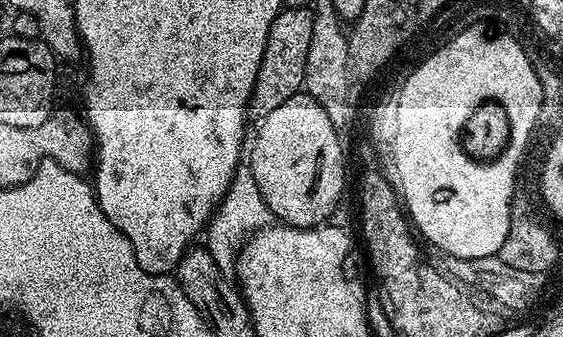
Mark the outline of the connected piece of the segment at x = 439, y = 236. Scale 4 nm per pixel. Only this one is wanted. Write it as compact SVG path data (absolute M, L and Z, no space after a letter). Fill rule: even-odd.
M472 27L462 30L457 36L434 53L415 72L409 74L405 84L399 92L398 105L398 129L391 141L393 146L393 161L397 164L397 177L399 193L403 198L407 217L415 226L416 232L422 238L426 237L435 248L450 258L463 260L479 259L480 257L492 257L497 255L503 247L503 241L507 238L509 229L509 213L512 207L512 198L508 194L507 183L513 177L513 160L516 153L521 153L521 144L532 138L533 124L541 113L541 93L543 94L543 81L538 70L533 69L528 61L526 46L517 42L515 38L508 37L508 32L480 33L480 28Z

